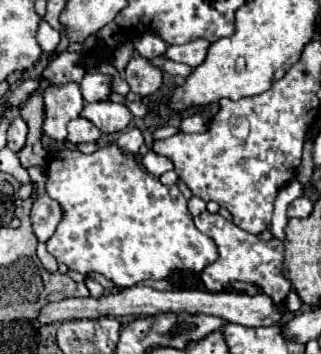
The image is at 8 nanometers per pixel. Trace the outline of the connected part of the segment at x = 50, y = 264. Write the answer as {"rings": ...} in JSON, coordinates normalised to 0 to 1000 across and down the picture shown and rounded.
{"rings":[[[121,686],[121,698],[115,698],[115,726],[128,732],[134,754],[140,754],[153,771],[178,771],[178,732],[140,703],[140,686]]]}

